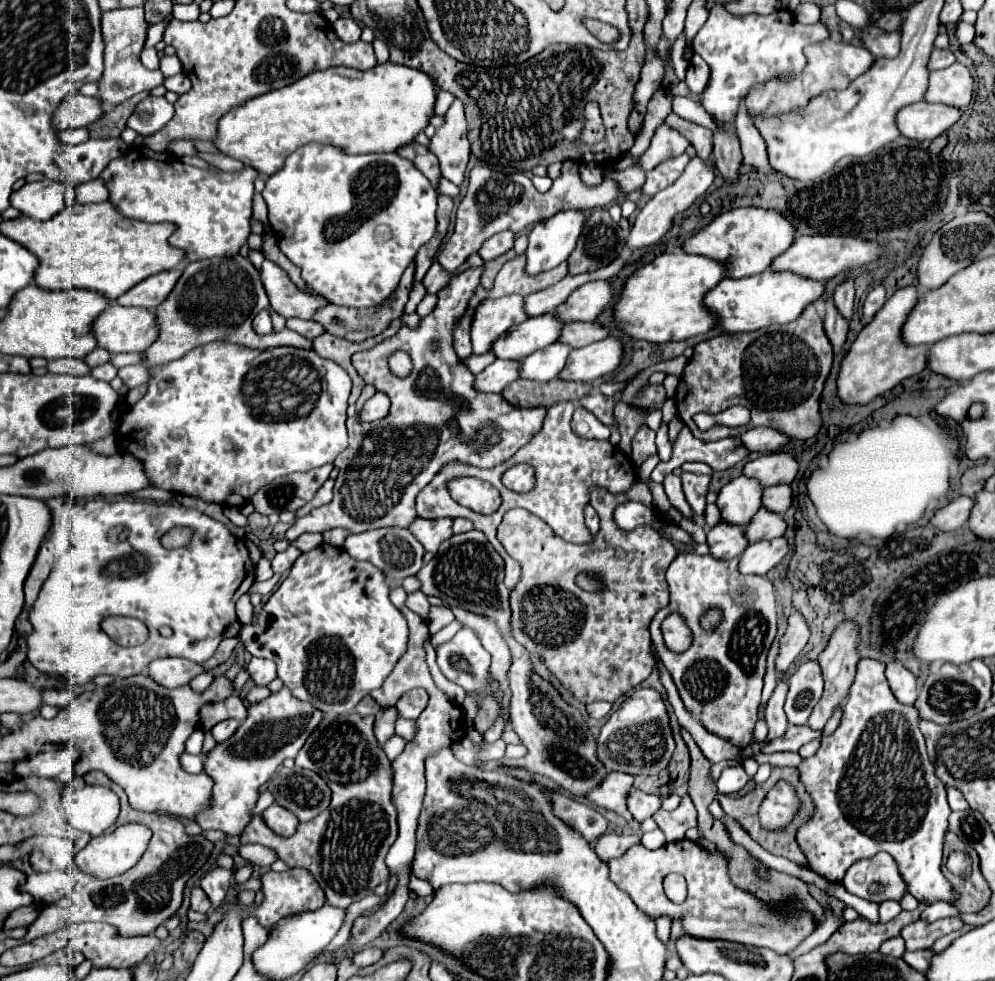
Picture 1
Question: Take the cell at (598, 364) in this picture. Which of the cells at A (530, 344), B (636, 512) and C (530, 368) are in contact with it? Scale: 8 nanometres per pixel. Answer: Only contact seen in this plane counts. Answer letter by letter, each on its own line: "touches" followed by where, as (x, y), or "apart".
A: apart
B: apart
C: touches (564, 363)

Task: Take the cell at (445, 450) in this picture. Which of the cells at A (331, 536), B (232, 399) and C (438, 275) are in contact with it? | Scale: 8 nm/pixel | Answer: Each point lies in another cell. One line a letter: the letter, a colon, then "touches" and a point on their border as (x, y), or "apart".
A: touches (339, 527)
B: touches (345, 448)
C: touches (446, 286)

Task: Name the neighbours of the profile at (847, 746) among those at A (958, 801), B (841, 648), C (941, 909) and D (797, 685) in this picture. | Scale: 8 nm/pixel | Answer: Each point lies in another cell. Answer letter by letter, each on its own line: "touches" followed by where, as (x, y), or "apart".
A: touches (947, 800)
B: touches (852, 682)
C: touches (940, 900)
D: apart

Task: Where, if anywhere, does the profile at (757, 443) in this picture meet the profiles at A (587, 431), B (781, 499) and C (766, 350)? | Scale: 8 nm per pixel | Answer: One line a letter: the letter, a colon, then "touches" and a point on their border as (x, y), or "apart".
A: apart
B: apart
C: touches (767, 427)

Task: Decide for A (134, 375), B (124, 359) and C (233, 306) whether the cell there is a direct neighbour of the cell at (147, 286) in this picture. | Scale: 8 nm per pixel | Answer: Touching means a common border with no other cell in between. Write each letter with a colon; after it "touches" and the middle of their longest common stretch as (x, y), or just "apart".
A: apart
B: apart
C: touches (170, 291)

